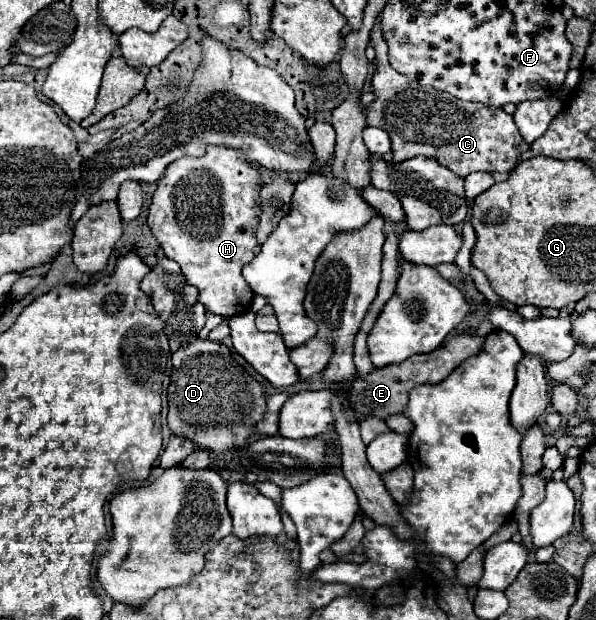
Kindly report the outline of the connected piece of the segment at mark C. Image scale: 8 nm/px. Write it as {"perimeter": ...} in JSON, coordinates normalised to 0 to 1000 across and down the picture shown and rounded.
{"perimeter":[[[638,35],[624,48],[624,71],[631,77],[631,119],[624,123],[624,148],[631,161],[614,171],[617,203],[634,203],[654,216],[661,261],[695,252],[732,255],[742,268],[768,284],[785,284],[802,274],[856,281],[869,255],[886,245],[862,190],[842,174],[815,171],[805,165],[779,165],[728,142],[708,142],[688,132],[678,119],[651,103],[651,77],[638,52]]]}

